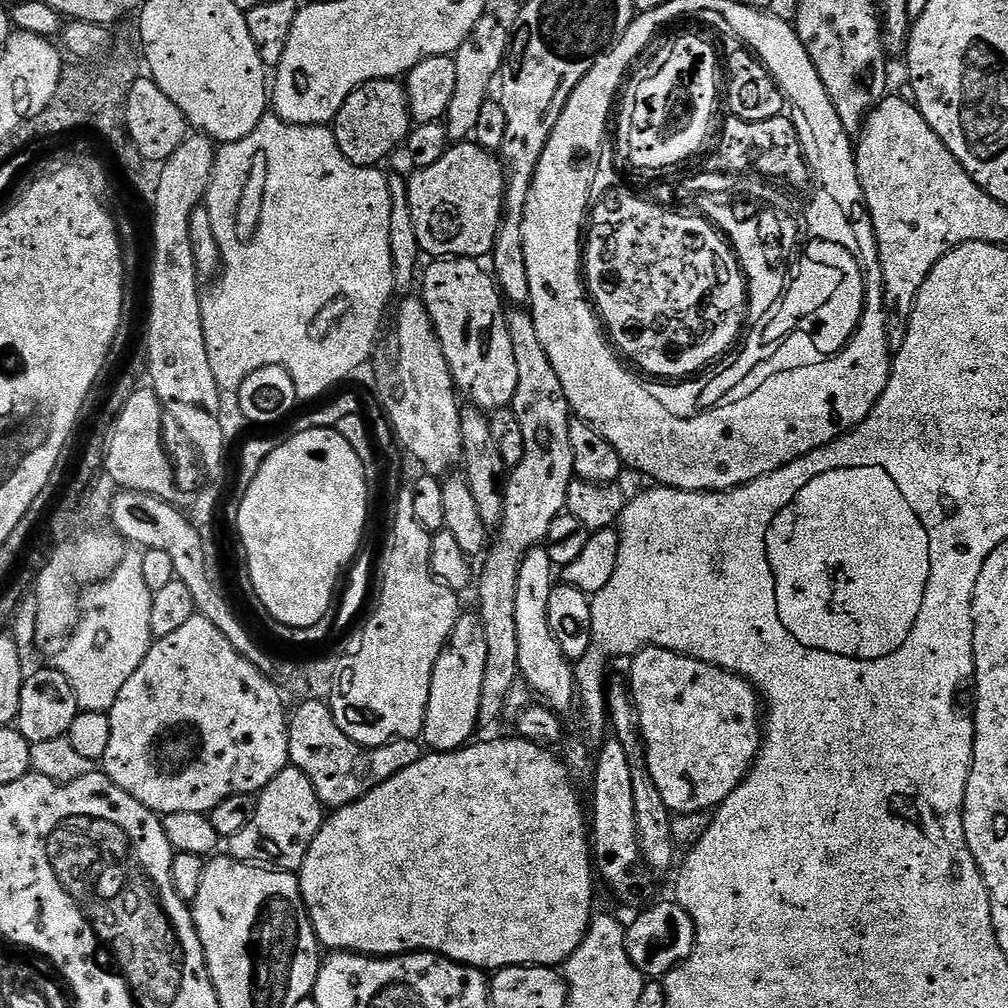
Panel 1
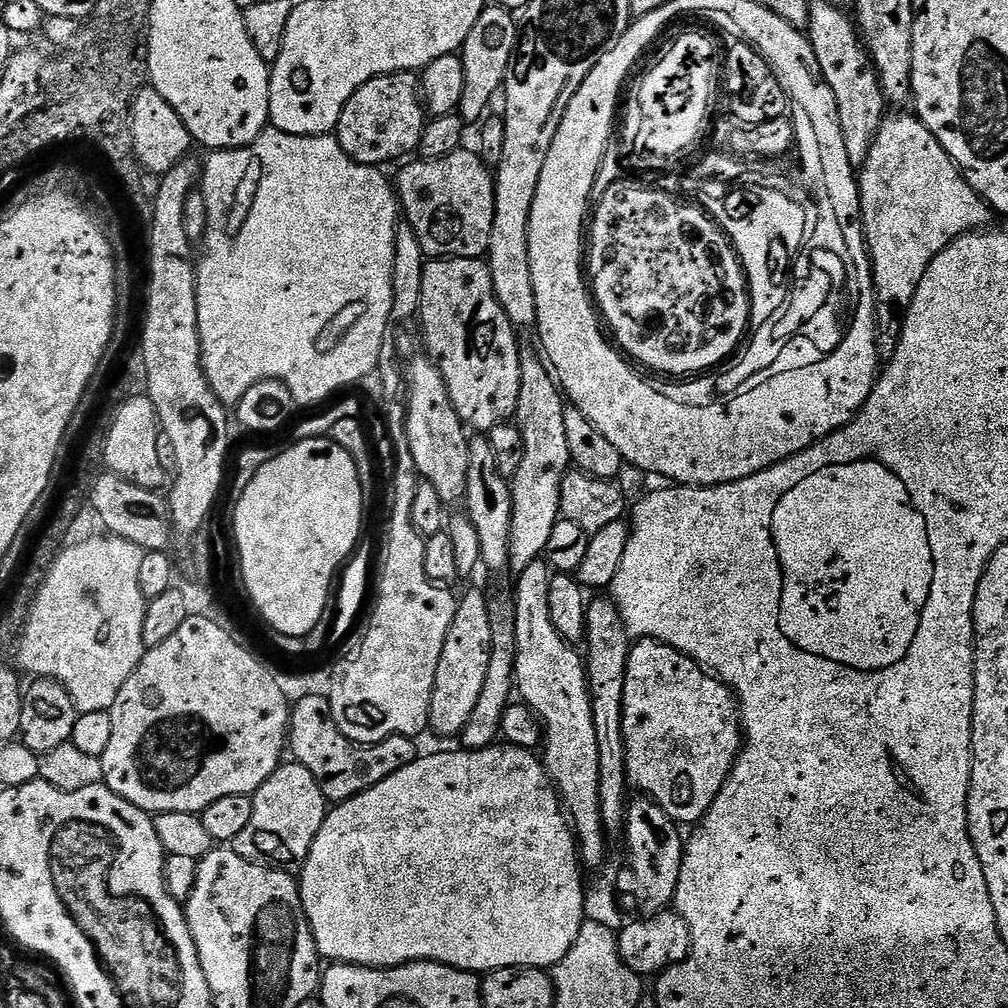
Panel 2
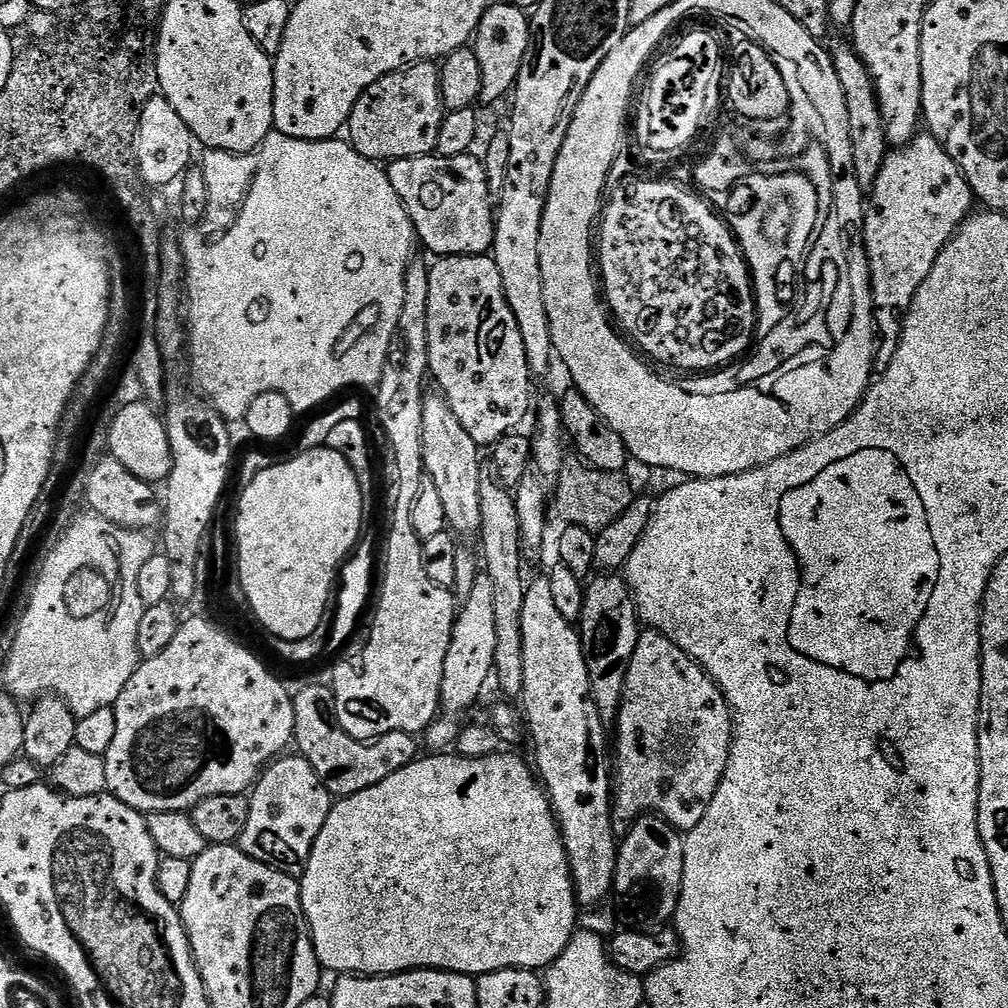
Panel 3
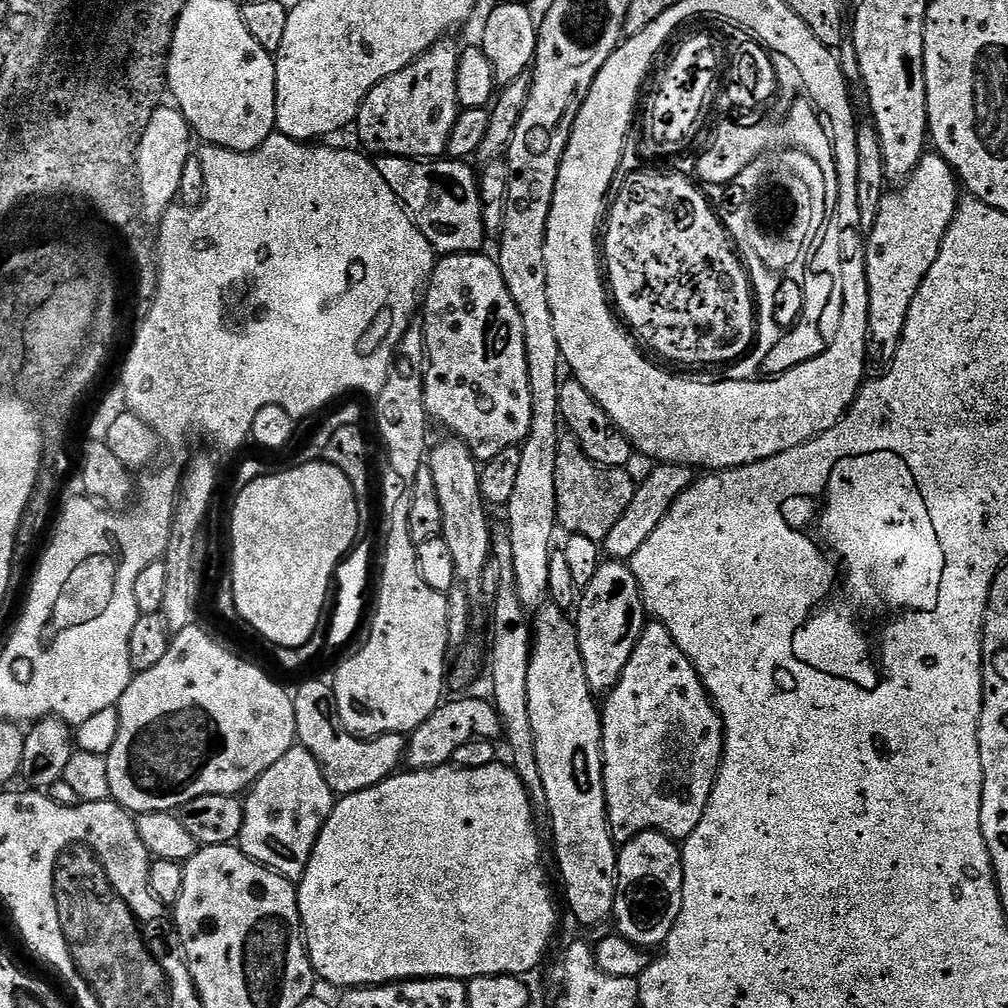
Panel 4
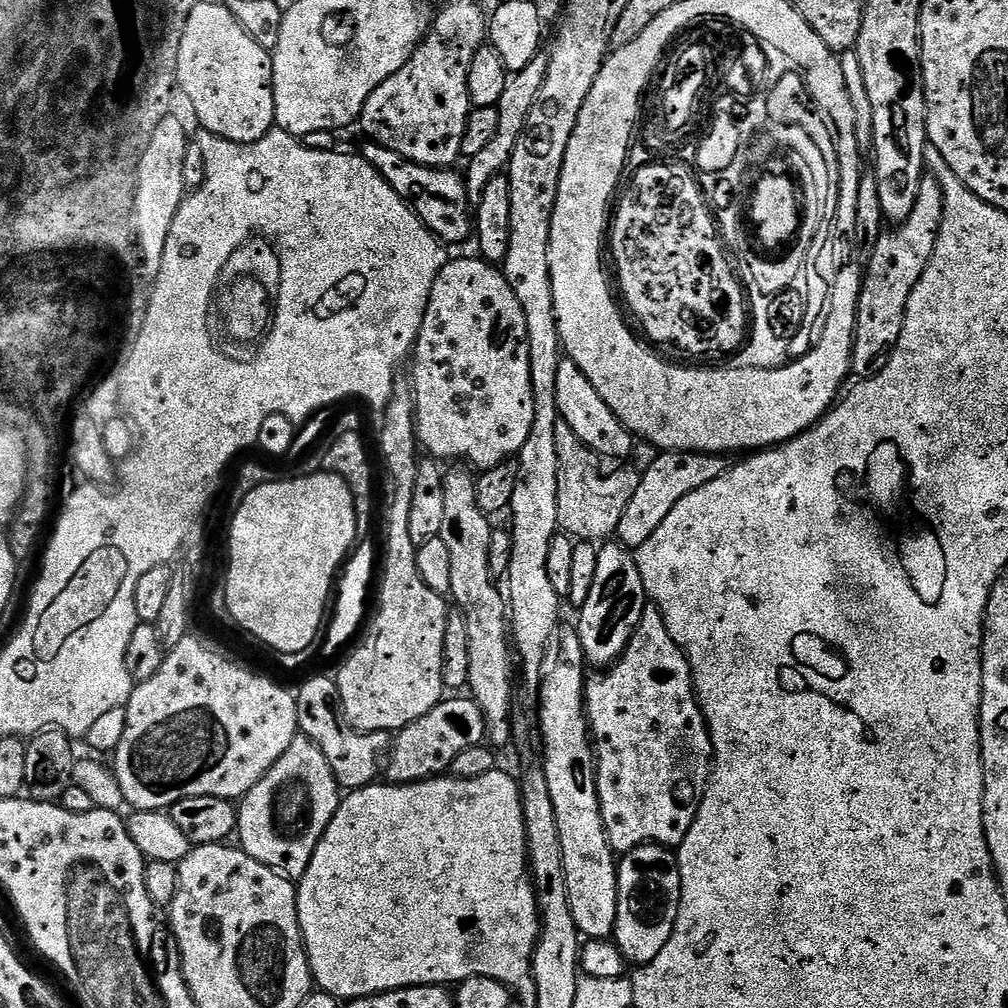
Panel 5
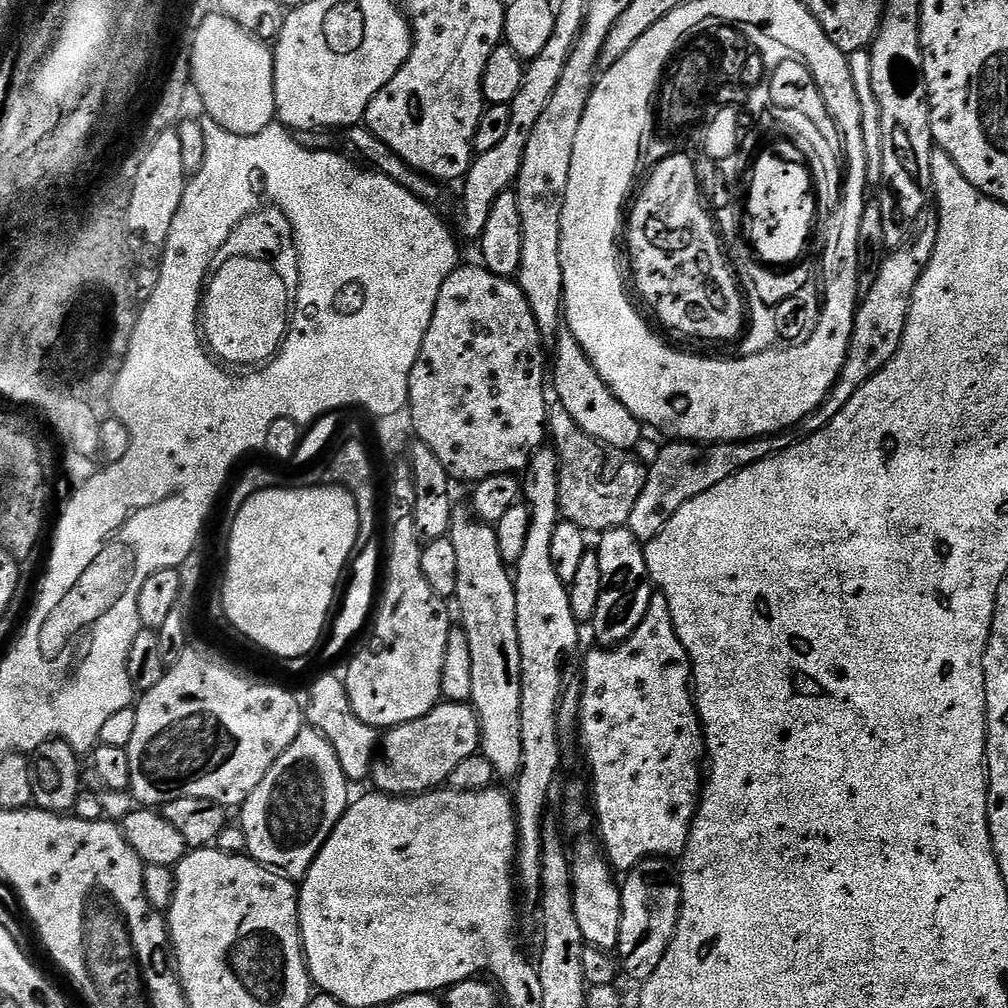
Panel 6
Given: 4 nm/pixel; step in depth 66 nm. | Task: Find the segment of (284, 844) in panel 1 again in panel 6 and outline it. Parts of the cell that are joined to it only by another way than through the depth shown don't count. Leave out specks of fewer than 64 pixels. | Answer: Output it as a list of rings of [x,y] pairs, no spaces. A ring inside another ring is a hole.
[[[304,727],[286,746],[286,750],[266,770],[266,778],[258,782],[254,794],[246,798],[246,802],[239,809],[240,824],[244,827],[244,844],[247,855],[285,876],[293,882],[303,881],[305,874],[310,870],[314,858],[322,850],[322,846],[328,840],[328,836],[334,830],[334,826],[342,818],[342,814],[348,808],[350,795],[348,796],[350,781],[346,774],[342,774],[342,766],[338,766],[338,756],[334,754],[334,748],[322,734],[318,734],[310,727]]]

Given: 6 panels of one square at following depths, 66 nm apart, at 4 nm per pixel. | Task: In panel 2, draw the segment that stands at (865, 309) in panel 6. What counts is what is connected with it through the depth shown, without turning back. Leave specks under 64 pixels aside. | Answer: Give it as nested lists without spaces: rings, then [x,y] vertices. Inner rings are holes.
[[[915,114],[909,116],[889,115],[870,146],[870,154],[863,167],[858,170],[860,185],[860,215],[864,221],[864,238],[872,261],[872,287],[876,290],[876,323],[878,335],[876,349],[881,361],[894,358],[904,319],[914,302],[918,282],[926,278],[930,262],[946,246],[959,236],[983,229],[994,219],[994,213],[977,192],[968,185],[968,180],[959,166],[946,154],[944,147],[930,134],[930,130]]]

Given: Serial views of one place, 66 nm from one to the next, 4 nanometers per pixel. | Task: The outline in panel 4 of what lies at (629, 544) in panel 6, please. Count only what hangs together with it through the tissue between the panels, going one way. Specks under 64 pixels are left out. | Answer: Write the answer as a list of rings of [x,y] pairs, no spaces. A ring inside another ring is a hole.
[[[611,558],[600,563],[594,578],[590,578],[590,586],[586,586],[579,593],[578,607],[575,612],[576,637],[582,654],[582,662],[586,666],[586,682],[590,686],[593,696],[607,697],[622,678],[622,670],[626,670],[626,662],[630,662],[630,654],[634,654],[634,646],[646,623],[644,600],[640,597],[638,578],[634,578],[631,567],[627,563]]]

